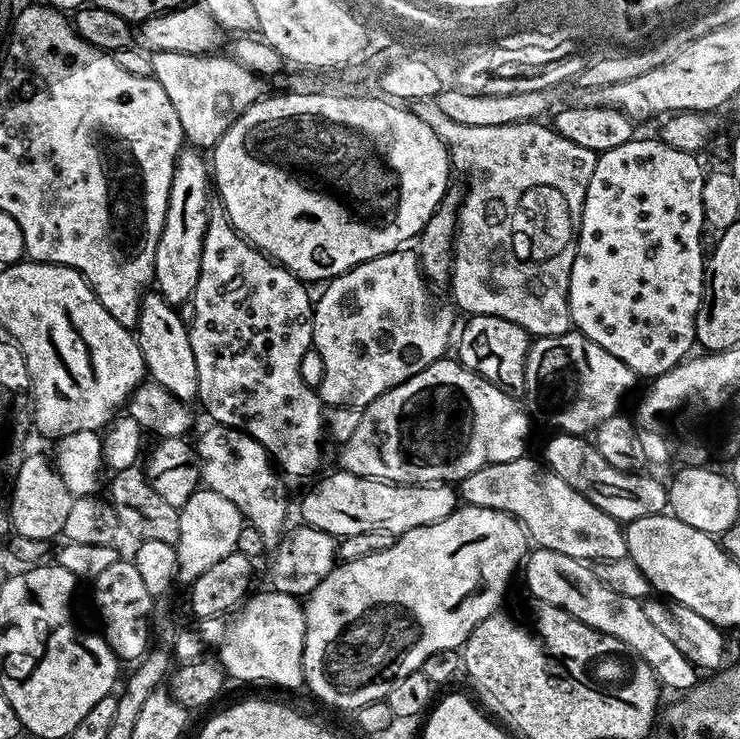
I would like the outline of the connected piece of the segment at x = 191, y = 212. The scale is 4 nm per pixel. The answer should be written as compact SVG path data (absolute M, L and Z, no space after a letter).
M184 150L176 160L174 178L170 186L170 202L166 210L166 222L158 238L158 250L154 258L154 284L164 295L166 302L174 306L191 301L200 277L202 262L202 238L208 221L208 192L210 196L210 168L199 151Z

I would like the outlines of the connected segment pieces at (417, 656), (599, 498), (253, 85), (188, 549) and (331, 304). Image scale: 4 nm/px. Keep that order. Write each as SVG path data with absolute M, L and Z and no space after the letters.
M473 504L457 507L446 518L434 522L430 526L418 526L414 530L406 530L396 537L394 546L390 550L380 550L378 554L366 554L366 558L357 560L345 560L339 566L332 569L329 576L326 576L320 585L309 592L304 604L304 617L306 618L306 642L304 643L304 653L302 654L302 666L304 667L304 684L318 699L324 704L329 704L332 708L349 708L355 710L366 706L375 700L382 700L388 697L390 690L406 674L419 672L422 662L430 658L430 654L438 654L442 650L451 648L459 649L466 638L486 618L501 611L504 595L508 592L508 587L512 584L512 575L516 572L516 567L525 563L529 555L530 536L524 525L506 512L490 510L489 508L479 508Z
M556 434L556 437L545 446L542 460L564 481L577 488L587 500L606 510L615 520L627 522L647 516L659 516L669 507L670 488L665 481L663 484L644 472L623 472L618 466L612 466L610 462L606 462L606 458L602 458L595 443L584 436Z
M153 52L153 76L166 90L166 98L174 105L178 122L182 122L185 141L193 149L211 150L226 134L229 126L242 115L255 100L265 95L261 77L251 72L244 64L233 60L231 55L174 54Z
M201 488L192 494L181 508L180 526L182 559L178 582L188 586L210 570L215 563L236 551L238 538L241 537L241 530L246 526L246 521L243 513L229 499Z
M397 250L395 252L387 252L373 260L362 262L358 266L354 266L348 272L344 272L341 276L334 276L331 280L323 285L324 293L321 294L320 300L315 301L312 309L312 347L318 350L318 354L322 354L322 382L318 389L318 395L325 405L334 408L358 408L365 409L370 402L374 402L374 398L378 398L383 392L396 388L402 382L406 382L414 374L418 374L426 366L430 366L435 360L441 359L445 355L444 352L448 348L448 339L453 339L454 328L452 332L452 312L451 307L432 309L432 296L428 293L429 285L426 283L426 277L420 270L420 262L415 251L404 252L408 250Z

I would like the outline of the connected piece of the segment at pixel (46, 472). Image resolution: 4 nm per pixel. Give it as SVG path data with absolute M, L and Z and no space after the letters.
M24 456L20 474L10 494L10 511L13 516L15 535L24 536L28 540L51 541L52 536L59 537L64 531L66 516L70 514L70 506L74 497L62 482L60 471L55 463L44 456Z

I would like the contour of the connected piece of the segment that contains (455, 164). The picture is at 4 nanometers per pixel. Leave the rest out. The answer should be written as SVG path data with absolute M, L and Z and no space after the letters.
M414 100L411 101L410 111L418 118L422 118L422 122L426 122L430 126L430 130L434 130L434 134L438 134L438 138L448 148L450 164L453 169L456 168L462 175L468 176L468 193L464 196L464 201L459 201L458 215L456 218L456 237L452 239L452 275L450 277L450 289L452 288L452 296L456 299L455 307L462 311L468 312L469 317L474 316L497 316L498 318L506 318L510 322L514 322L518 326L522 326L528 331L529 337L538 336L561 336L566 334L573 327L572 315L570 314L570 306L568 305L568 287L570 286L570 270L574 266L574 258L576 257L576 238L578 235L578 221L582 210L584 209L584 199L586 198L586 190L590 186L590 178L594 174L594 166L596 165L596 157L598 155L594 150L586 150L586 146L578 146L578 142L570 142L570 138L562 138L562 134L558 134L555 127L544 125L544 122L535 120L524 120L521 124L507 124L506 126L462 126L462 122L454 122L452 118L446 118L446 114L442 114L442 110L438 110L438 106L432 100Z

